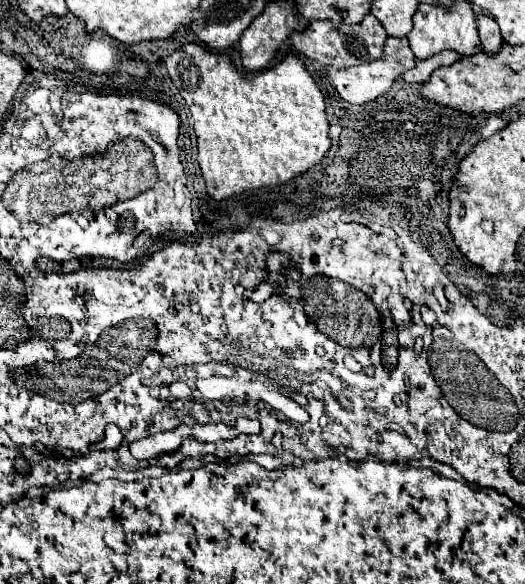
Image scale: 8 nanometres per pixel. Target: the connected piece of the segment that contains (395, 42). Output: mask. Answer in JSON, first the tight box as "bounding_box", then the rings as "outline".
{"bounding_box":[326,37,416,105],"outline":[[[388,37],[386,41],[386,49],[384,55],[380,57],[380,61],[374,63],[364,63],[364,65],[354,65],[354,67],[346,67],[346,69],[334,69],[328,67],[326,75],[332,79],[336,91],[340,93],[340,97],[352,105],[364,105],[384,93],[390,91],[392,83],[408,69],[412,69],[412,65],[416,63],[416,59],[412,57],[412,51],[408,47],[406,39],[396,39],[396,37]]]}

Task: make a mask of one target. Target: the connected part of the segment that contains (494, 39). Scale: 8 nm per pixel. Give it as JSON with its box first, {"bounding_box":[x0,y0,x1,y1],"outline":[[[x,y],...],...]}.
{"bounding_box":[478,15,502,55],"outline":[[[480,15],[478,17],[478,33],[480,33],[480,41],[482,41],[482,49],[486,55],[496,55],[502,47],[502,35],[500,29],[496,25],[496,21],[492,17]]]}

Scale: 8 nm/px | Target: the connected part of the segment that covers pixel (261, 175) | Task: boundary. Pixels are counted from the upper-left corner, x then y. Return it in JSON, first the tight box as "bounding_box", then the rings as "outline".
{"bounding_box":[164,43,330,201],"outline":[[[186,43],[180,51],[168,55],[164,63],[172,83],[176,83],[176,89],[180,89],[180,95],[192,113],[198,137],[198,163],[214,201],[222,201],[250,189],[286,185],[294,177],[314,169],[330,149],[324,97],[296,55],[288,55],[270,71],[260,71],[260,77],[248,79],[244,79],[228,57],[196,43]]]}

